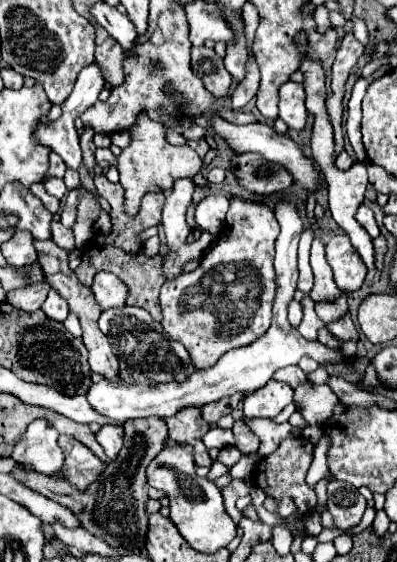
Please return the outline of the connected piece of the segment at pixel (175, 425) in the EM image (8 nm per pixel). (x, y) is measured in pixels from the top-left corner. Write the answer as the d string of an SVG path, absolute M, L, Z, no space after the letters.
M183 407L183 411L177 411L175 415L165 419L169 427L169 439L175 443L189 443L193 445L195 465L209 467L213 461L201 441L201 437L209 431L209 425L201 419L201 409L197 407Z

